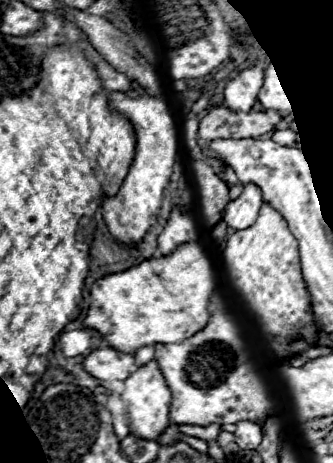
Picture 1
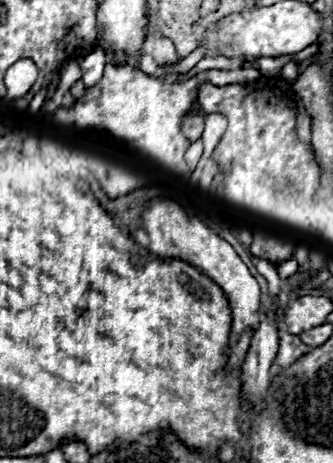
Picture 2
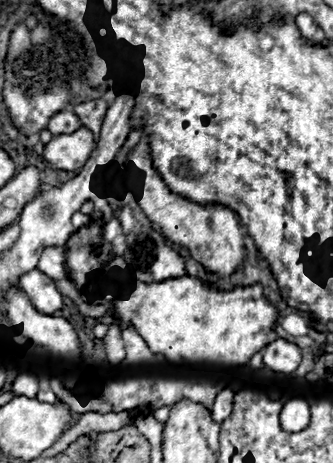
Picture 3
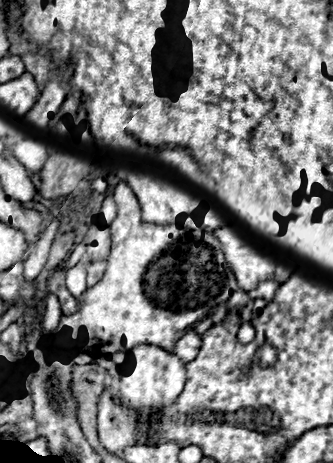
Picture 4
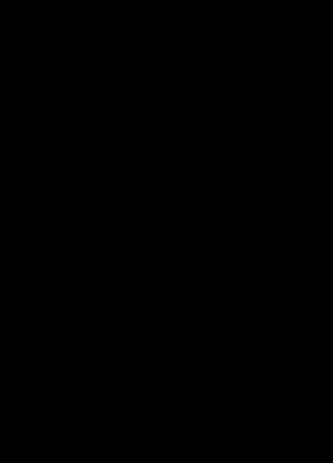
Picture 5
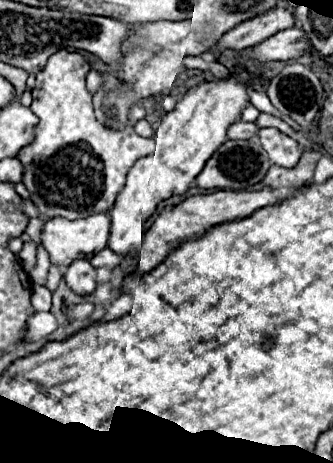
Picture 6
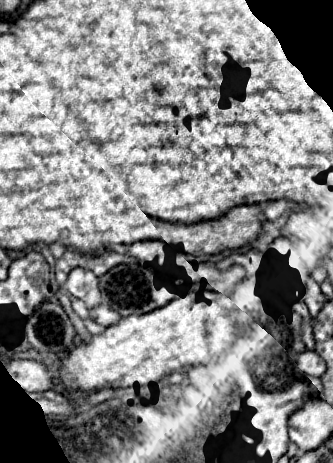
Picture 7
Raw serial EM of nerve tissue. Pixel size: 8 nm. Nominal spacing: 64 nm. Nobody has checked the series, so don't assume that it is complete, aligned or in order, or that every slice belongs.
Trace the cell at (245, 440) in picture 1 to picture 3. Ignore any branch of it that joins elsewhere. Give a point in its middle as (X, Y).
(223, 406)

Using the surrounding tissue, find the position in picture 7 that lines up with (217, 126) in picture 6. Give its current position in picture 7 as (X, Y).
(136, 334)

